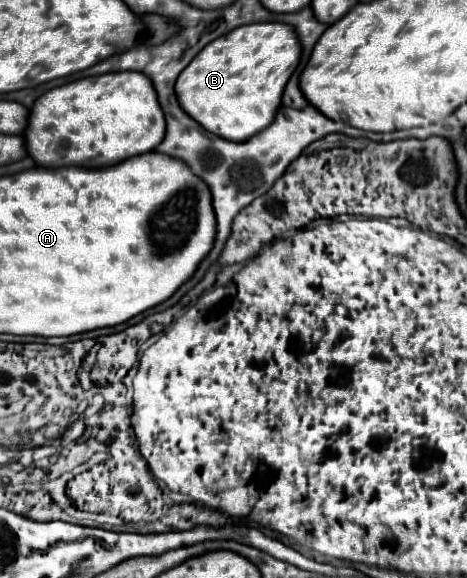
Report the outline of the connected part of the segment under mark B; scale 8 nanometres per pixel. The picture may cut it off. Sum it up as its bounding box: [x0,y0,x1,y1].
[175,23,301,141]

